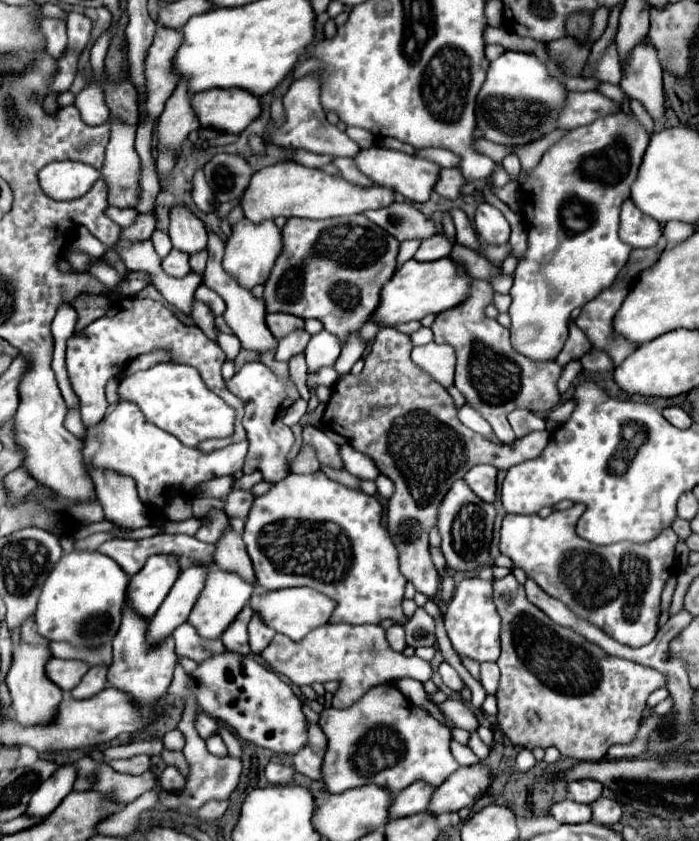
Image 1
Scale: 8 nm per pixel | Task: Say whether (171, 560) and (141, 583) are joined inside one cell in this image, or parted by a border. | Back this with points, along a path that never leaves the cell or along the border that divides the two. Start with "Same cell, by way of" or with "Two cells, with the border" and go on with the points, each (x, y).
Same cell, by way of (173, 570)

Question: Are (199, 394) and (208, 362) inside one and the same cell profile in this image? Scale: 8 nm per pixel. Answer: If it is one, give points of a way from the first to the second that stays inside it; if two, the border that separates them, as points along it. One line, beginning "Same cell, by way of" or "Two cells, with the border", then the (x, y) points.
Two cells, with the border (172, 362), (194, 367), (203, 378), (205, 385), (213, 393), (221, 397), (225, 403), (234, 407), (235, 411)

